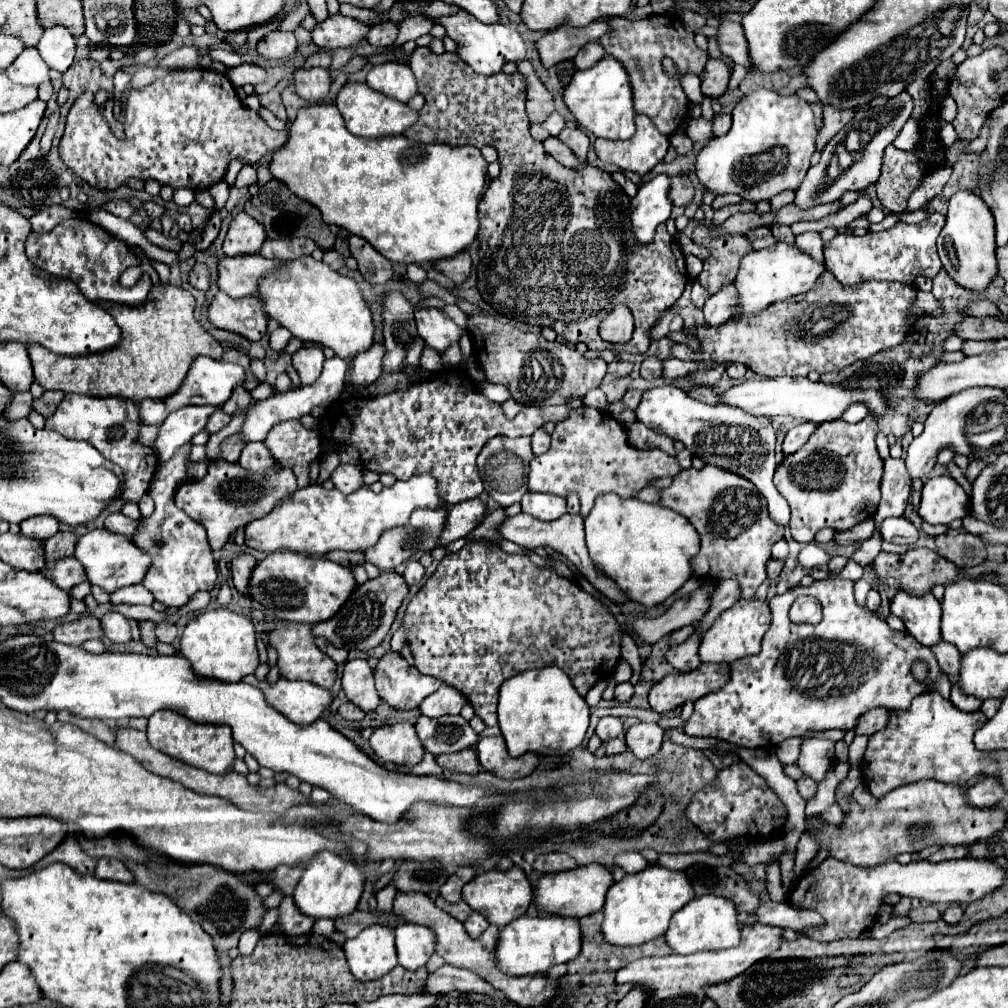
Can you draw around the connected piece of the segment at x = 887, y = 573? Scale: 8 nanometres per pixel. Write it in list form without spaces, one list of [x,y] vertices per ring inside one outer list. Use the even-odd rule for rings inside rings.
[[[910,548],[904,554],[880,552],[876,556],[876,560],[872,562],[872,568],[874,568],[876,578],[882,584],[892,586],[892,588],[898,588],[898,590],[914,592],[914,594],[926,594],[936,584],[944,584],[944,586],[946,584],[952,584],[956,580],[956,576],[958,576],[958,568],[950,560],[938,556],[938,552],[932,552],[928,548]]]

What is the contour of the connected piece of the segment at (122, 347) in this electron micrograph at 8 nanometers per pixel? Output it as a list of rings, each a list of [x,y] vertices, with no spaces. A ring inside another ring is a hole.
[[[154,284],[148,304],[140,304],[140,308],[124,308],[124,304],[108,304],[104,300],[98,304],[116,318],[122,332],[120,344],[108,352],[96,352],[96,356],[74,358],[52,356],[44,346],[30,344],[28,354],[34,378],[44,390],[78,392],[88,396],[120,396],[128,400],[166,398],[182,384],[196,356],[222,358],[222,346],[196,322],[194,298],[188,290],[172,284]]]

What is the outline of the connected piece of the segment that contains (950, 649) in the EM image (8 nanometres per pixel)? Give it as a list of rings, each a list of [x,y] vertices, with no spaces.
[[[942,640],[942,642],[938,642],[936,646],[932,646],[932,652],[936,654],[940,668],[942,668],[948,676],[956,676],[956,674],[958,674],[962,654],[958,652],[958,648],[956,648],[954,644],[948,644],[948,642]]]

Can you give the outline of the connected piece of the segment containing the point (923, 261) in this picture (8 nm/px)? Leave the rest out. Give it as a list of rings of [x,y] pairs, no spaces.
[[[930,214],[920,224],[896,224],[890,230],[866,232],[864,236],[838,234],[824,246],[826,268],[844,286],[852,286],[864,280],[894,280],[902,284],[914,284],[918,276],[934,278],[942,264],[936,252],[936,238],[944,226],[942,214]]]

